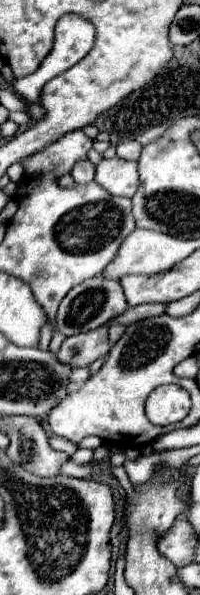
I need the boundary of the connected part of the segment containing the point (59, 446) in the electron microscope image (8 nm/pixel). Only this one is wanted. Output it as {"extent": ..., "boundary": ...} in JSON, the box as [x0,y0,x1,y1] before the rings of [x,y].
{"extent":[49,437,77,457],"boundary":[[[51,437],[51,439],[49,439],[49,443],[51,443],[51,447],[53,447],[53,449],[63,451],[63,453],[67,453],[69,457],[77,451],[77,445],[75,445],[75,443],[71,443],[71,441],[67,441],[67,439],[61,439],[61,437]]]}

